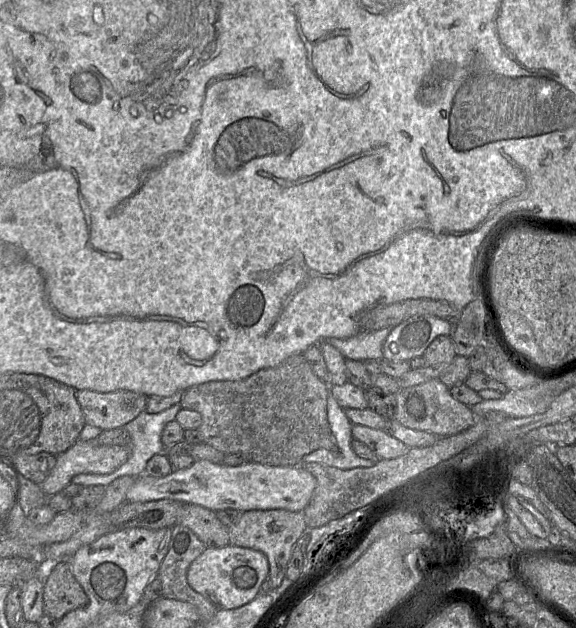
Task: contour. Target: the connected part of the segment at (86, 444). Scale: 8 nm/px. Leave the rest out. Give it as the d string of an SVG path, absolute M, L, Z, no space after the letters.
M77 440L65 452L56 455L55 466L40 484L46 497L60 493L78 474L109 474L130 456L129 446L99 445L96 441Z

